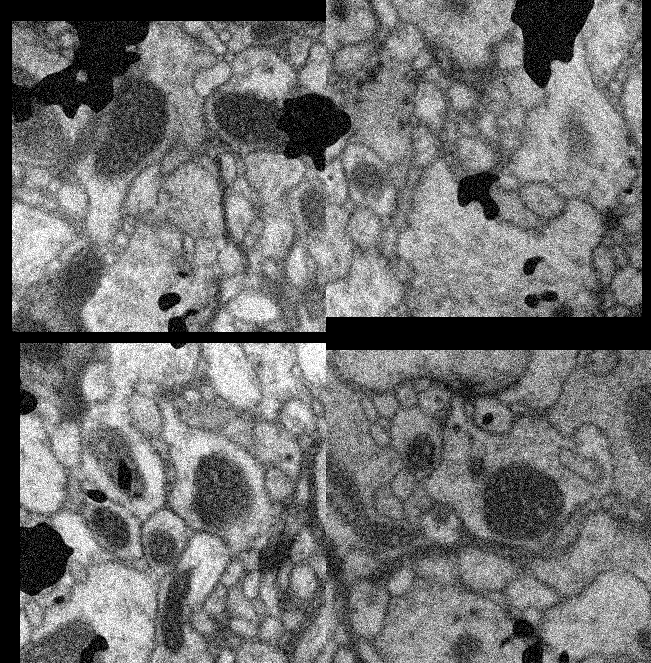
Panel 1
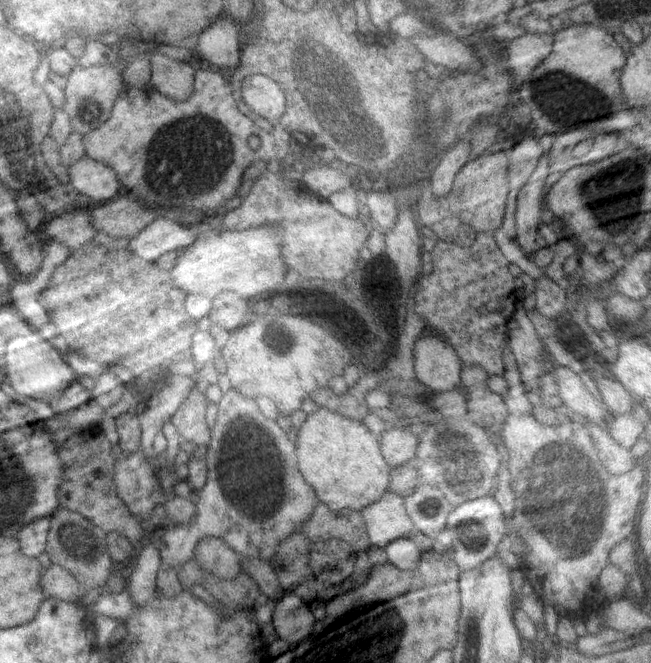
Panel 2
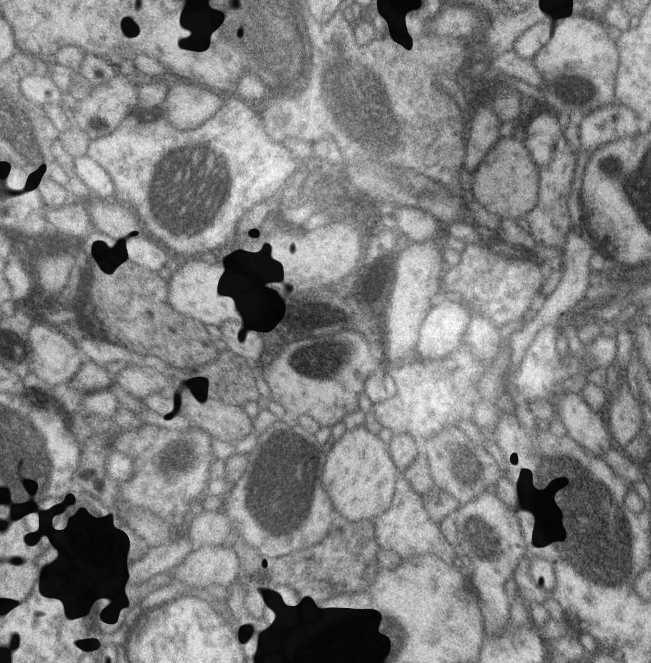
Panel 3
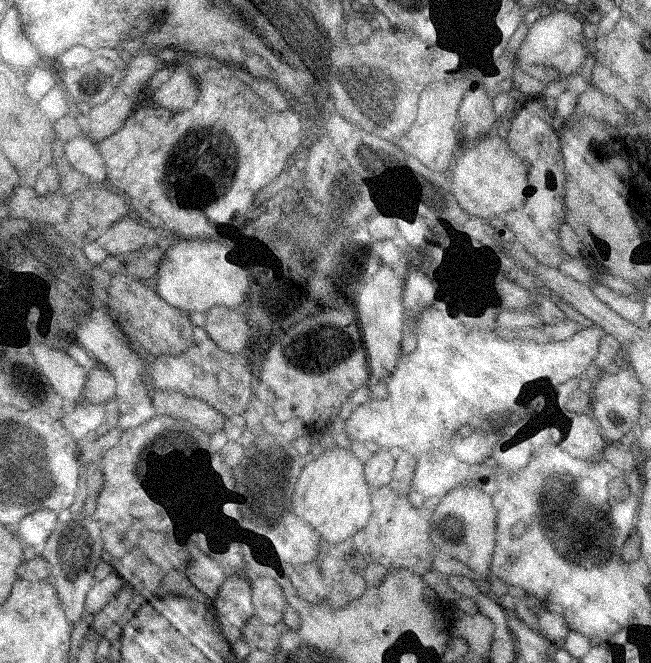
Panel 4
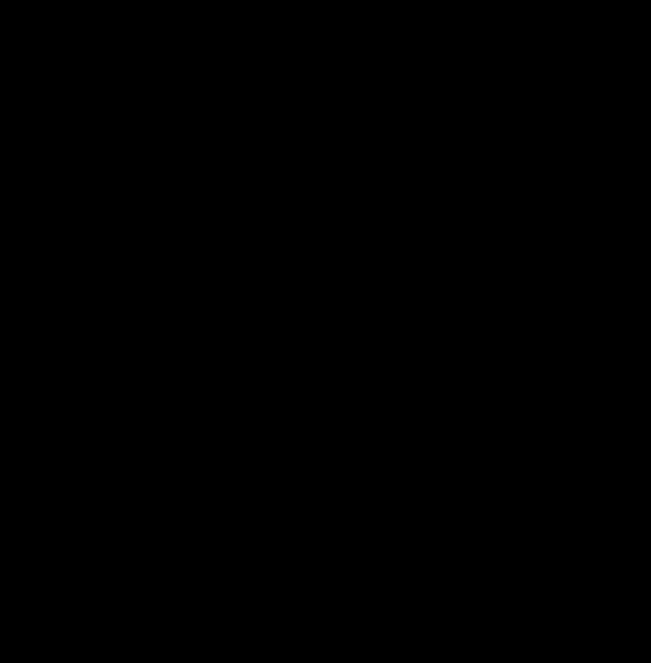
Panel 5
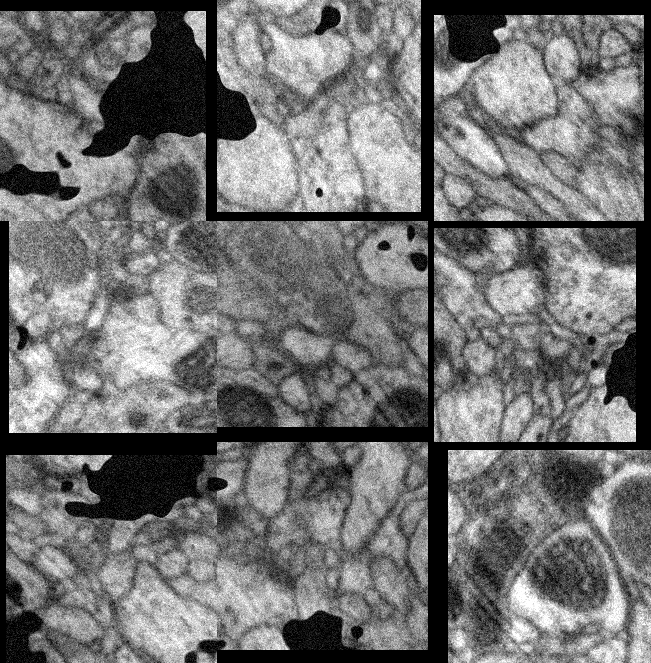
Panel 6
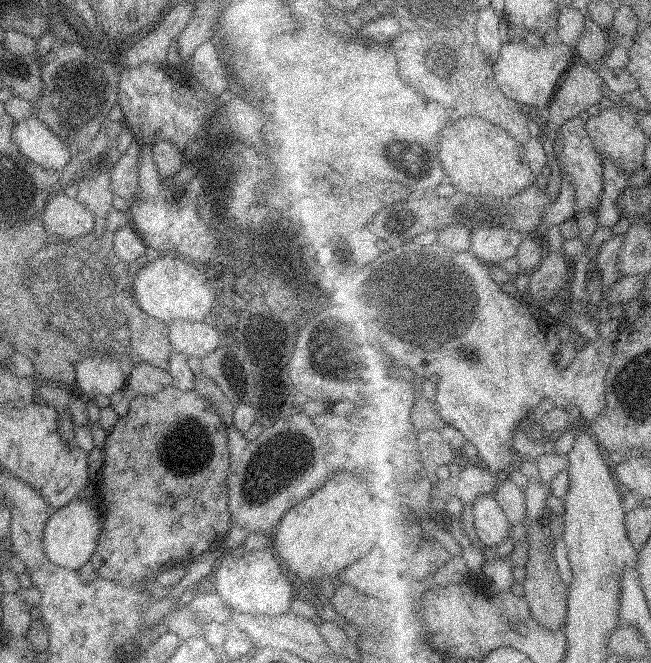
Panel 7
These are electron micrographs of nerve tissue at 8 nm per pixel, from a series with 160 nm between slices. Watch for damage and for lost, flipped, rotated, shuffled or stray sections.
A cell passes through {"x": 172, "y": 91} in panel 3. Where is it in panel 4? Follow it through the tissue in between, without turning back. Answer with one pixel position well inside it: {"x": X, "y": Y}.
{"x": 178, "y": 92}

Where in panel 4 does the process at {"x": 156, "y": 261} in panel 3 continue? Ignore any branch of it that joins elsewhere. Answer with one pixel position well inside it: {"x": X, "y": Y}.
{"x": 128, "y": 235}

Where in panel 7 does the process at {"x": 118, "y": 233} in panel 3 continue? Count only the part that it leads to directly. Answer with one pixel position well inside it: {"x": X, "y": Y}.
{"x": 66, "y": 218}

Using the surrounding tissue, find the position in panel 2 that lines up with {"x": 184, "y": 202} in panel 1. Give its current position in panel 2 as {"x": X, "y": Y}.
{"x": 473, "y": 200}

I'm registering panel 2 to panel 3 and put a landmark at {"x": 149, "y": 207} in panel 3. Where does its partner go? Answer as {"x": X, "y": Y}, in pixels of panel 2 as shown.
{"x": 146, "y": 191}

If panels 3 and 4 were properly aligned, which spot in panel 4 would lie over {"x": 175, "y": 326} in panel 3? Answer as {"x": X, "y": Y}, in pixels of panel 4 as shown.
{"x": 172, "y": 324}

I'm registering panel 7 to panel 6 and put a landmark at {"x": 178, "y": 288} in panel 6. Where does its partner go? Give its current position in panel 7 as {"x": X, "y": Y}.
{"x": 404, "y": 46}

